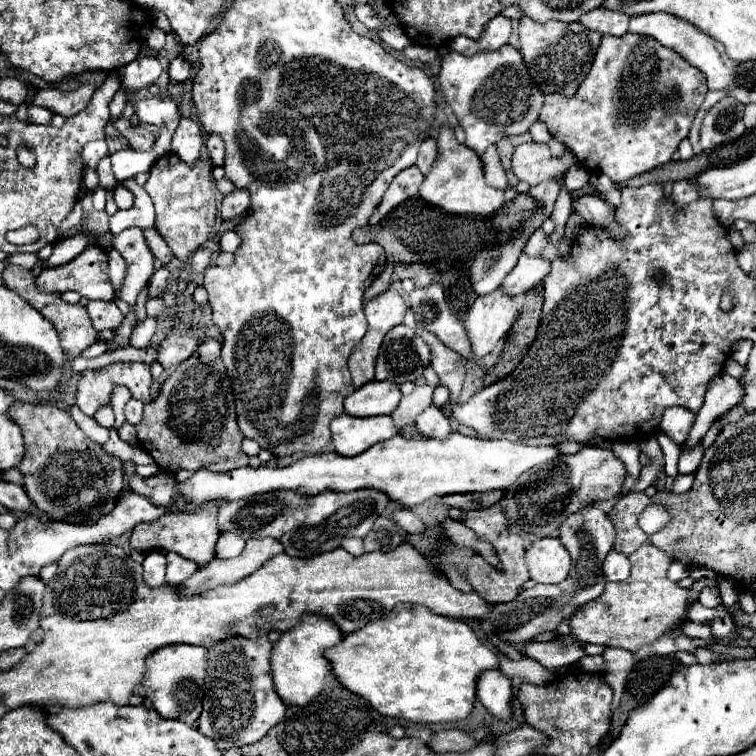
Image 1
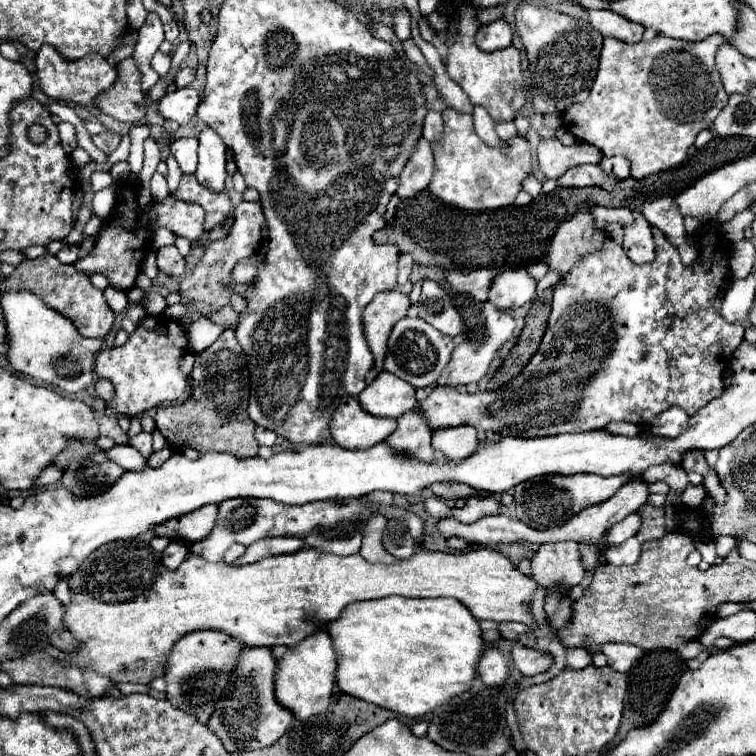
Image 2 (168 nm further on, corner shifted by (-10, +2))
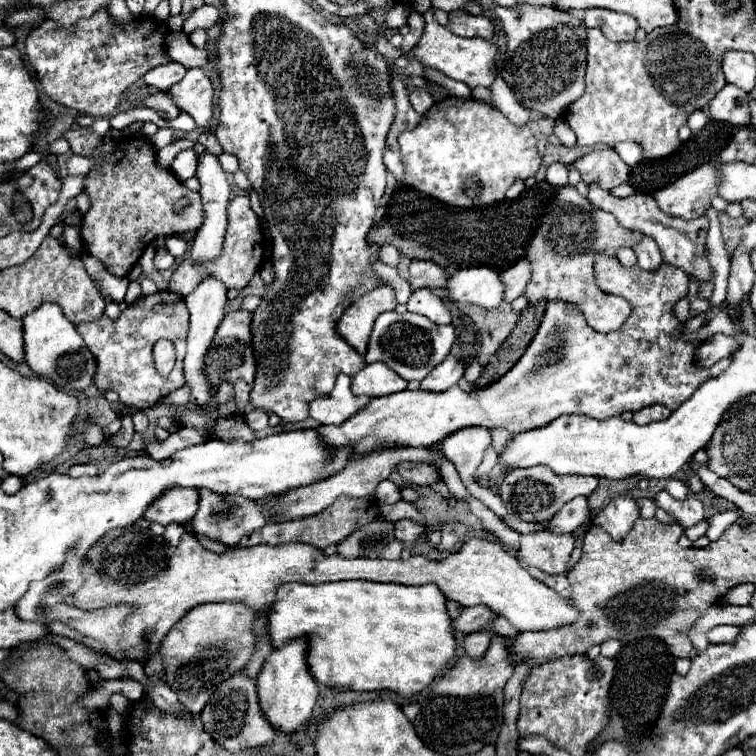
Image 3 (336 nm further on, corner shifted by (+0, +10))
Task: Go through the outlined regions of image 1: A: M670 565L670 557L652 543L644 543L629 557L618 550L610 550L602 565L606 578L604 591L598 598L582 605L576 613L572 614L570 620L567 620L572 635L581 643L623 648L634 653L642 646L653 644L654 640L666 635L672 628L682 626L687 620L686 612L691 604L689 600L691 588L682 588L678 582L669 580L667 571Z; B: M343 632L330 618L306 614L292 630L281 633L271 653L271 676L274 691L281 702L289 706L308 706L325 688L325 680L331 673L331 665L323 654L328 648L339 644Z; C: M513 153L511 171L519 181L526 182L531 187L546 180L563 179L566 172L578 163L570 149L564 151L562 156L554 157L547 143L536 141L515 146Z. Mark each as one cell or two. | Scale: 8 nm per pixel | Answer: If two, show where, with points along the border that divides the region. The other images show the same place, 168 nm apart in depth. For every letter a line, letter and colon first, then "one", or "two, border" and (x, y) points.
A: two, border (629, 557), (630, 570), (628, 575), (623, 580), (606, 581)
B: one
C: one

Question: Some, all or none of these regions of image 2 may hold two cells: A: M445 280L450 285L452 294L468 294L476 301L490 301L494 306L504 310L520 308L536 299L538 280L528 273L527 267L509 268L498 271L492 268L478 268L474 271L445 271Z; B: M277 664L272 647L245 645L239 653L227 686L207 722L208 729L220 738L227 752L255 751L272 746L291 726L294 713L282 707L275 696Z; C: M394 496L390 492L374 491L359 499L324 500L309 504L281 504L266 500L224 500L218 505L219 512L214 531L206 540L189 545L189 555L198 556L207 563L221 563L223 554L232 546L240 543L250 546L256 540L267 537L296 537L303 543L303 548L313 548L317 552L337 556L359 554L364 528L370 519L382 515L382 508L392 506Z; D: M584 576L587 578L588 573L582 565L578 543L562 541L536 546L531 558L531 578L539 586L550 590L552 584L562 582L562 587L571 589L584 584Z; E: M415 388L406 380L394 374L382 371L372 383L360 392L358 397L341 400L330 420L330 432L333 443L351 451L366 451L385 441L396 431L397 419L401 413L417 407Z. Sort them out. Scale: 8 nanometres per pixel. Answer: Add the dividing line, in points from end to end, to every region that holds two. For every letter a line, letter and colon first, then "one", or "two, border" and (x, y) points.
A: two, border (499, 271), (493, 278), (487, 300)
B: one
C: one
D: one
E: two, border (358, 397), (359, 405), (369, 413), (394, 417), (396, 419)

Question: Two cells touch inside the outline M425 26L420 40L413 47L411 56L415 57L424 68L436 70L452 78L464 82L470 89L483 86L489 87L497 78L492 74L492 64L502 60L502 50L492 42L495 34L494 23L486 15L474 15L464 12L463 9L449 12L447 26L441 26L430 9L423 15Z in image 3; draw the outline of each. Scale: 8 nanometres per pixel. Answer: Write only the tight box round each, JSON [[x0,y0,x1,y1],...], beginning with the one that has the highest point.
[[411,9,502,89],[447,9,495,40]]

